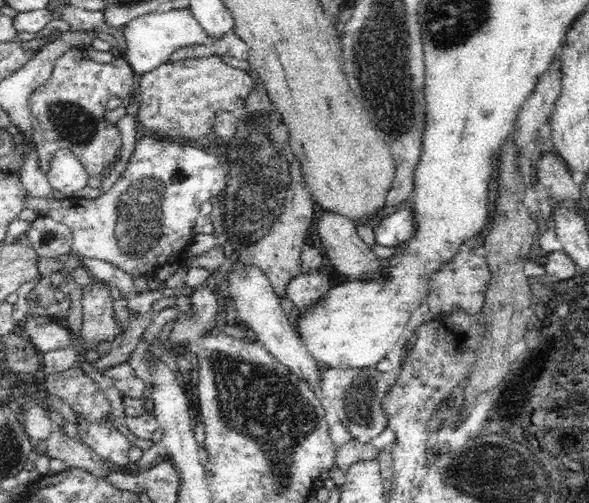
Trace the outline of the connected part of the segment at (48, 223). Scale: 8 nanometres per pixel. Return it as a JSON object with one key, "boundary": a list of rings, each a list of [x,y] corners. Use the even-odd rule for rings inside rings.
{"boundary":[[[39,216],[26,232],[40,257],[55,257],[72,252],[72,231],[51,217]]]}

